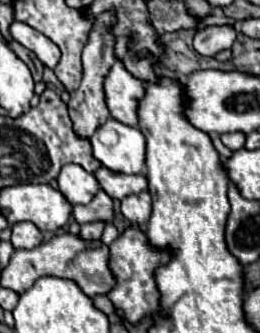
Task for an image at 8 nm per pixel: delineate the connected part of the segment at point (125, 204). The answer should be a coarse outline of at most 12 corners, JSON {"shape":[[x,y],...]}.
{"shape":[[144,190],[122,200],[122,214],[132,224],[146,224],[152,198]]}

